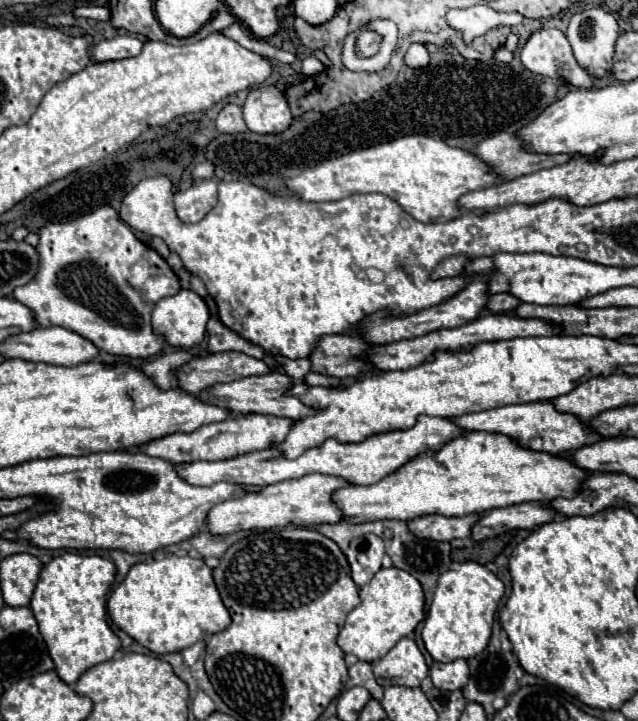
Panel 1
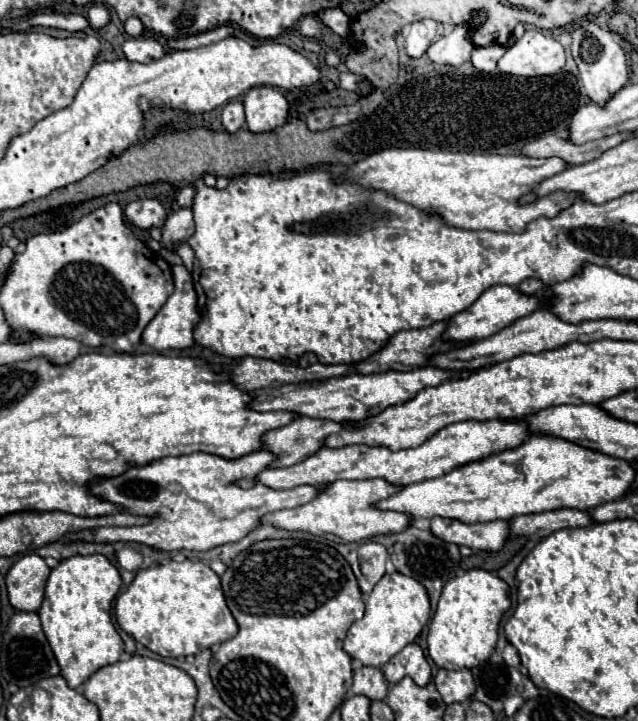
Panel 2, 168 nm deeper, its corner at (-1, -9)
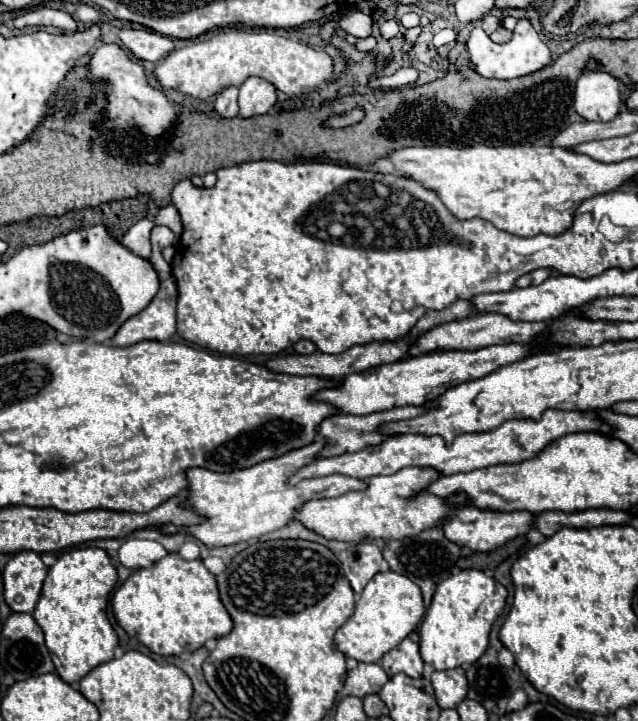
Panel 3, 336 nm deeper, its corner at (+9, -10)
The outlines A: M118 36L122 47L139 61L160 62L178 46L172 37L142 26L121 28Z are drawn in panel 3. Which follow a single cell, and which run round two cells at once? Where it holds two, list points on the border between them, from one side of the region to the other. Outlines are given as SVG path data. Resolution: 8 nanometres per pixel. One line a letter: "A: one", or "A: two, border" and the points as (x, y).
A: one

